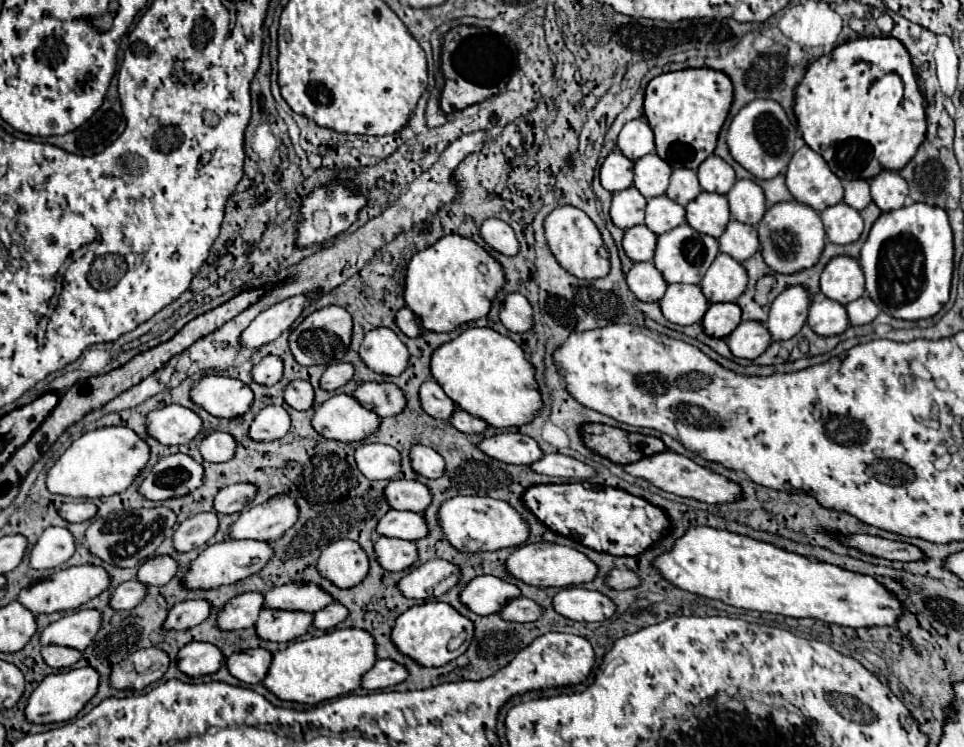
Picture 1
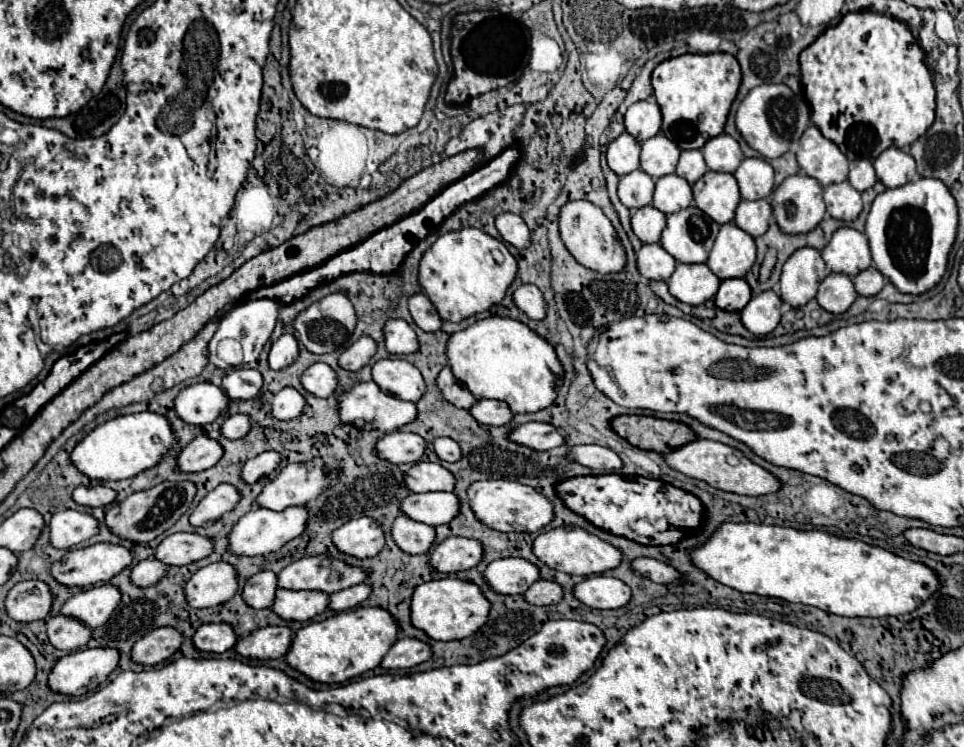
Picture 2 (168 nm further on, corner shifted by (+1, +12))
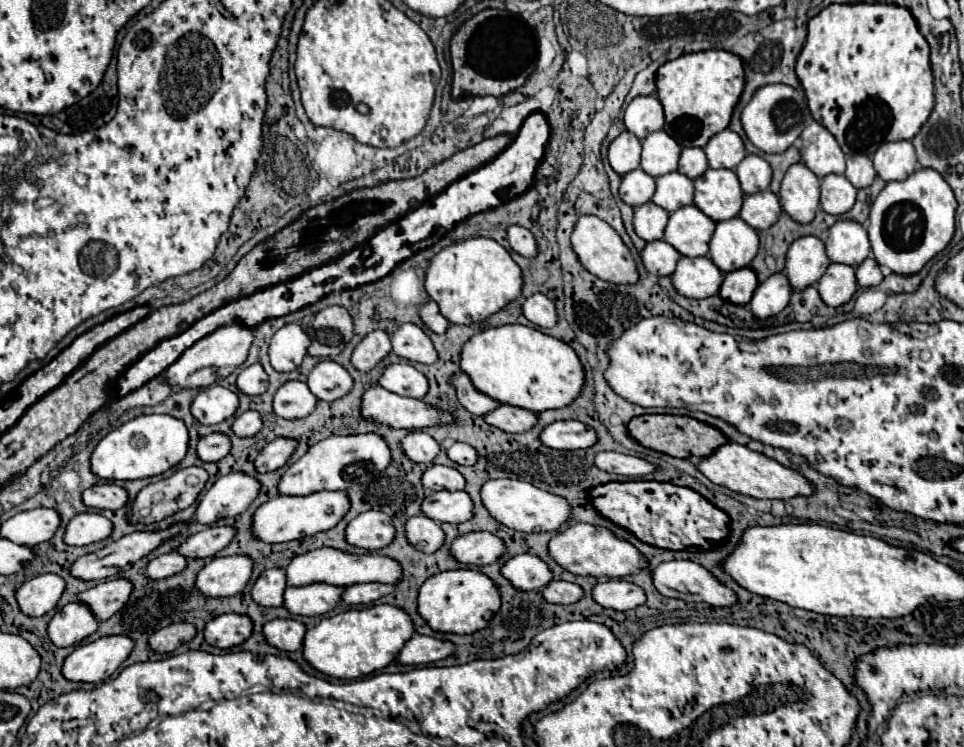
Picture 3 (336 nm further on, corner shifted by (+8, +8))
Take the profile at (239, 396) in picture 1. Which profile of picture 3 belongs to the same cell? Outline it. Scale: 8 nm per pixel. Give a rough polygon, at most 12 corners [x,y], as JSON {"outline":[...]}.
{"outline":[[260,363],[238,375],[236,387],[244,395],[260,395],[268,375]]}

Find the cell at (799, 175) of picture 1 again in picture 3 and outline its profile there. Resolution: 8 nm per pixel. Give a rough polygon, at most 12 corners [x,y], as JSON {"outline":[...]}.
{"outline":[[812,121],[800,161],[816,175],[844,173],[836,139]]}

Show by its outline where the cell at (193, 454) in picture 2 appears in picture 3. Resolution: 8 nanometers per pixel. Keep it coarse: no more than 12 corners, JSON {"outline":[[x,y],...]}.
{"outline":[[222,433],[206,435],[196,445],[204,463],[220,461],[230,451]]}

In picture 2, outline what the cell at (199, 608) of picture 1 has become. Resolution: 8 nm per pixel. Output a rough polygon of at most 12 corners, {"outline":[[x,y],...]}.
{"outline":[[211,563],[185,585],[191,607],[215,607],[239,589],[231,563]]}

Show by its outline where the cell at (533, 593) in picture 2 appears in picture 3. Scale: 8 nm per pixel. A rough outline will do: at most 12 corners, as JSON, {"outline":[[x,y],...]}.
{"outline":[[566,581],[540,589],[548,603],[576,603],[584,591]]}

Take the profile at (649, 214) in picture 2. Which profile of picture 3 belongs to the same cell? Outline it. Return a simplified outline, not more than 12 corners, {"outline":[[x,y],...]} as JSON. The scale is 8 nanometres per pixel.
{"outline":[[652,201],[634,209],[644,241],[664,235],[668,213]]}

